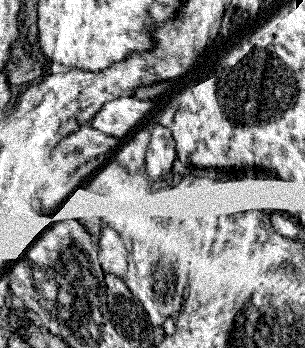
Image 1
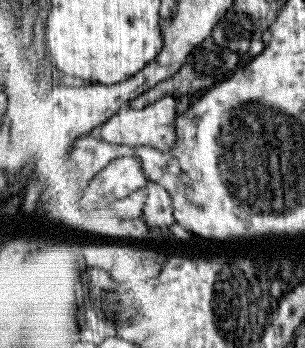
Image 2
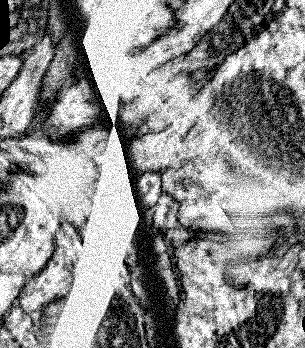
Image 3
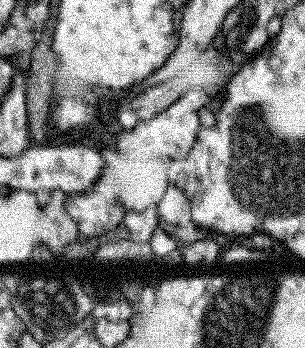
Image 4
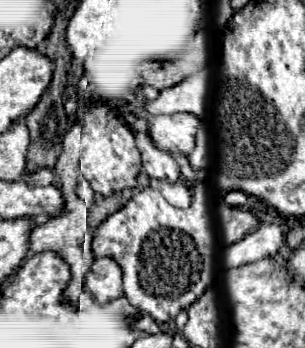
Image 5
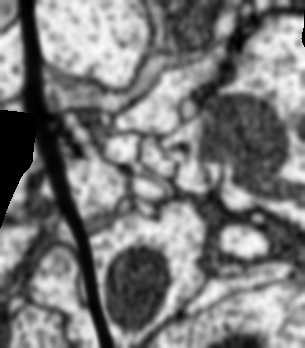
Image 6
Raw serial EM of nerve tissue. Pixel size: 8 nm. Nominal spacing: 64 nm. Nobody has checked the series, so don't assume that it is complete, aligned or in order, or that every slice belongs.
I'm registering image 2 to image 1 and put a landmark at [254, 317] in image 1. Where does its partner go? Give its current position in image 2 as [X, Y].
[238, 273]

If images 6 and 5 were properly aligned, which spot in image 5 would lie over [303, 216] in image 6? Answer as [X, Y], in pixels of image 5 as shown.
[277, 190]

